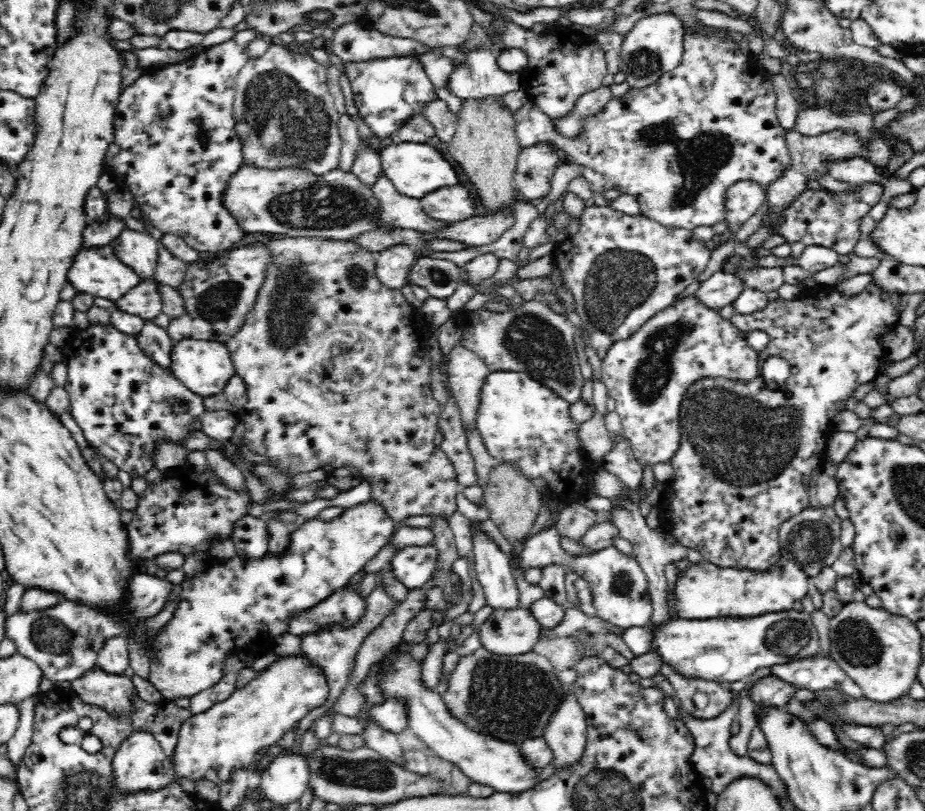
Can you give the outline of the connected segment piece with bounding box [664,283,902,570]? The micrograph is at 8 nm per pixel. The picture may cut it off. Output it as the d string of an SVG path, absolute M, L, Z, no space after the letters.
M866 285L865 289L858 295L846 296L834 288L834 292L820 292L814 298L806 298L806 300L785 300L782 298L769 301L764 310L758 310L752 314L735 314L729 321L736 330L744 335L748 335L754 330L766 332L769 336L769 343L764 350L758 352L758 372L762 363L768 357L780 357L786 360L791 366L791 373L786 386L780 390L772 390L766 386L764 377L759 373L752 380L732 380L725 376L716 376L712 378L700 378L696 382L692 382L692 386L688 386L688 390L682 396L679 408L680 421L680 446L676 450L674 457L670 460L673 467L673 479L666 484L664 497L668 499L670 512L667 513L669 520L668 527L678 543L686 548L697 550L704 558L712 564L722 567L730 566L732 568L747 568L748 570L766 570L768 567L776 564L781 557L780 549L780 526L784 522L788 522L790 517L800 514L802 510L810 507L808 488L810 480L816 469L819 469L826 461L825 450L832 434L836 432L834 429L834 416L844 410L846 400L852 396L852 392L861 384L874 382L881 374L881 368L884 366L886 356L882 349L882 336L890 331L899 320L898 306L902 294L884 293L882 289L878 289L876 285Z

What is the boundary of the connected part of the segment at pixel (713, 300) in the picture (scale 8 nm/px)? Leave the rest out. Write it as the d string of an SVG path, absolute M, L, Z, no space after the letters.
M720 270L702 281L694 299L698 305L704 305L715 311L728 306L738 298L744 285L735 274L729 274Z

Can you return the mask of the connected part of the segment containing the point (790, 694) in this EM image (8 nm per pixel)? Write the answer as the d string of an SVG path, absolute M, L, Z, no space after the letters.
M768 674L752 684L750 698L756 705L773 706L785 709L788 702L795 696L796 687L775 674Z

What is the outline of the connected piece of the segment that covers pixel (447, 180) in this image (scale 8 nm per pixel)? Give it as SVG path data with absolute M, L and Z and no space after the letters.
M401 142L390 144L378 150L380 164L386 177L396 187L396 190L410 198L422 198L424 194L438 190L442 186L456 186L459 184L458 175L452 164L441 152L427 143Z

